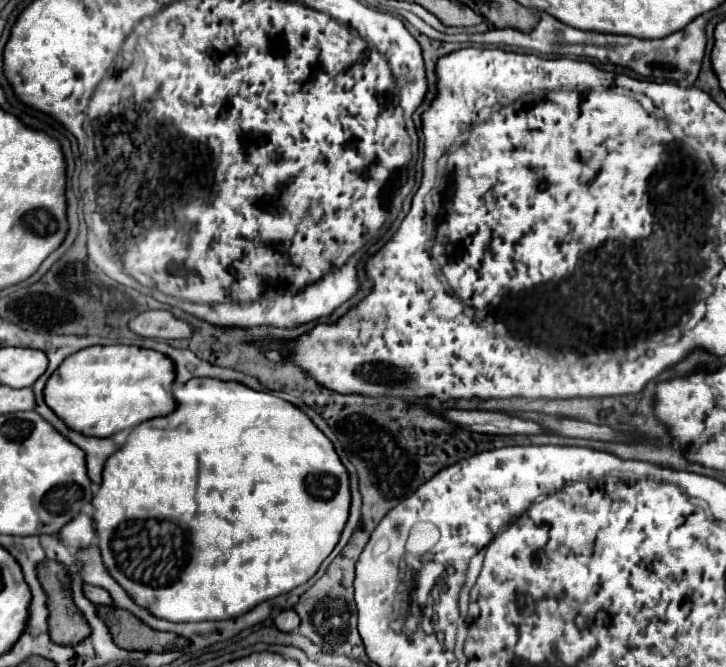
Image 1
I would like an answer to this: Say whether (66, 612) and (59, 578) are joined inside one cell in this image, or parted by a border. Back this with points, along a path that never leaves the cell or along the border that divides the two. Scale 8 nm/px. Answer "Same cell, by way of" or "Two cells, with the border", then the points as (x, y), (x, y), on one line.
Same cell, by way of (57, 596)

